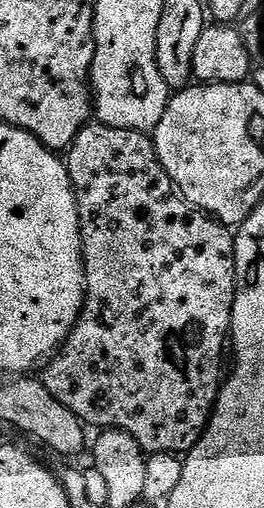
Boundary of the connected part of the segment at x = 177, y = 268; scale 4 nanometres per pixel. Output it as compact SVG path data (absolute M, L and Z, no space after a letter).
M98 122L88 123L86 128L79 131L71 147L66 149L65 163L71 184L75 187L79 207L79 225L83 235L83 269L87 272L87 298L83 302L83 312L74 330L69 333L54 359L42 369L43 385L53 398L57 398L57 402L61 402L61 406L69 409L78 420L83 421L84 425L91 427L92 424L95 430L109 428L121 430L133 437L147 454L152 452L186 454L207 429L221 387L219 371L223 368L223 347L226 349L229 344L231 315L235 302L235 237L232 229L220 224L218 220L199 211L198 208L191 207L179 195L169 174L161 166L159 155L155 152L154 139L148 133L117 130L113 126L105 126Z

